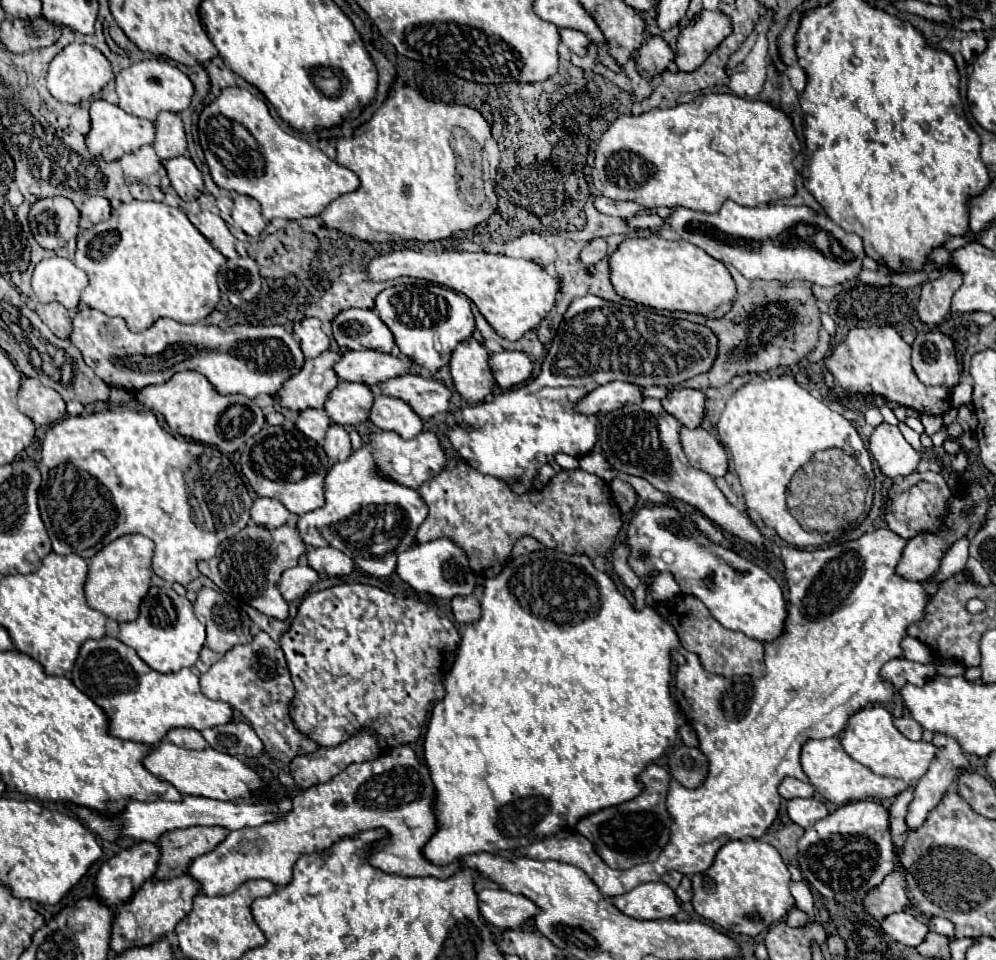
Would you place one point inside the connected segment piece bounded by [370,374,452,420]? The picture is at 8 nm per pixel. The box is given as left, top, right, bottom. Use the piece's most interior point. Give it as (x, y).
(427, 397)

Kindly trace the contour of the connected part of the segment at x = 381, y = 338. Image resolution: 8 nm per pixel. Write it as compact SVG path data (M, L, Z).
M348 308L332 320L334 340L340 348L352 350L380 350L390 354L394 350L394 336L388 326L372 312Z

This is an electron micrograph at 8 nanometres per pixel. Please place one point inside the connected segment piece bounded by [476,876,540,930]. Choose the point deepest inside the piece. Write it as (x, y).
(503, 909)

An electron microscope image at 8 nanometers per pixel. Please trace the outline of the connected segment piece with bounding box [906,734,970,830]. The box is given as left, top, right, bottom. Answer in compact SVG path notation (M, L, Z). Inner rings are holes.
M936 734L934 740L932 740L932 744L938 746L938 752L936 752L936 758L932 760L928 772L918 780L918 784L916 784L916 788L914 788L914 800L910 802L908 814L906 814L906 826L908 826L908 830L918 830L918 828L924 824L928 812L934 810L934 808L940 804L940 800L944 798L944 794L954 786L954 782L956 782L960 770L964 770L964 768L970 766L966 754L962 752L962 748L958 746L958 742L956 742L954 738Z

